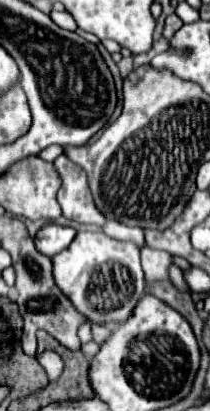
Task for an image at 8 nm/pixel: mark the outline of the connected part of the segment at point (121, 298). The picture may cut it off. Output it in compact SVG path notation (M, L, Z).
M77 233L67 251L53 257L53 277L75 309L97 325L117 325L125 321L143 297L139 249L131 243L111 239L105 233Z

